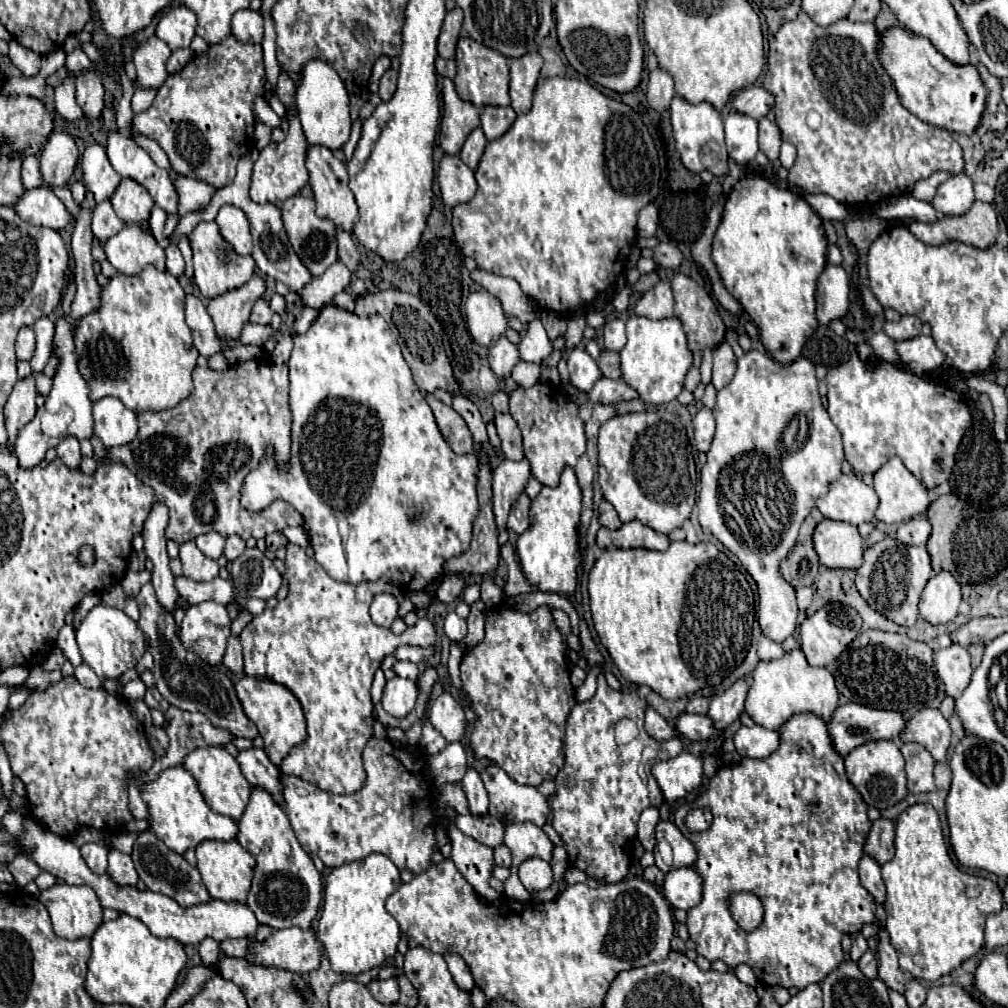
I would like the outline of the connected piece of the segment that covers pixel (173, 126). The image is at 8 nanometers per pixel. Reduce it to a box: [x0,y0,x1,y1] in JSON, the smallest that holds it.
[133,37,265,187]

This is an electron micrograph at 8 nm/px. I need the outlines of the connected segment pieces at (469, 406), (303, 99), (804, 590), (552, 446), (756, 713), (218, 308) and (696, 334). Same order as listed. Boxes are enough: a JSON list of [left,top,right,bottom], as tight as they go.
[[453,397,487,443],[295,59,351,151],[797,587,813,611],[509,383,585,487],[745,649,839,729],[207,271,265,339],[671,273,725,351]]

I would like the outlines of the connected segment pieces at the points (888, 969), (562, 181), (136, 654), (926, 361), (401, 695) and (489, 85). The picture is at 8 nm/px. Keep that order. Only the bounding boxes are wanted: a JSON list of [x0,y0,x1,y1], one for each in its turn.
[[877,929,907,993],[453,77,659,317],[77,603,145,679],[895,335,945,375],[383,677,417,717],[453,37,509,107]]

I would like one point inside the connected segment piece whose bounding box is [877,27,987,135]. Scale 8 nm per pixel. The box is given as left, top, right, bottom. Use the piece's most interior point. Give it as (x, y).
(945, 95)

